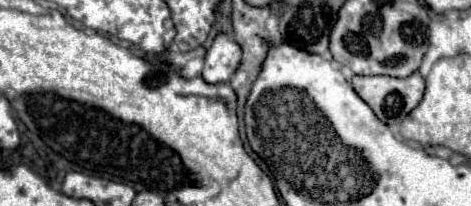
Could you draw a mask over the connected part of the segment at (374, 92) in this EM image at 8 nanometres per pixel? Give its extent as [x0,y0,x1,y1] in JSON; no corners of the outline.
[353,72,425,124]

